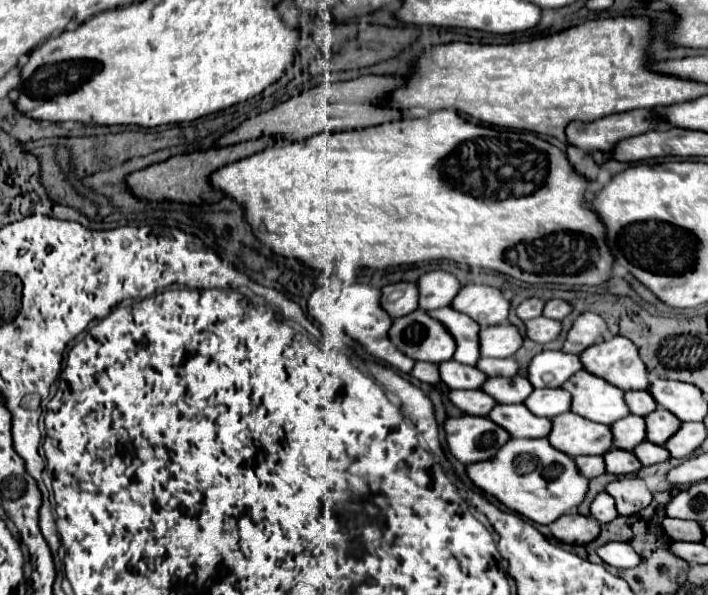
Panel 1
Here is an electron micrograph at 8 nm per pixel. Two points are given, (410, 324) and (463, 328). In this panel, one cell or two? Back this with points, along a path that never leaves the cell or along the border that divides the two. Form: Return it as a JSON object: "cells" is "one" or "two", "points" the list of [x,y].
{"cells":"two","points":[[426,310],[427,315],[437,320],[438,324],[445,327],[446,332],[449,332],[450,336],[453,337],[454,344],[456,344],[453,358]]}

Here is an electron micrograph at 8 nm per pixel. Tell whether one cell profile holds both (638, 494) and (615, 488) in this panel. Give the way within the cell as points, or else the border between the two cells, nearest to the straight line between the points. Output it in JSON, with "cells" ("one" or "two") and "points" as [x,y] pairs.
{"cells":"one","points":[[626,493]]}

